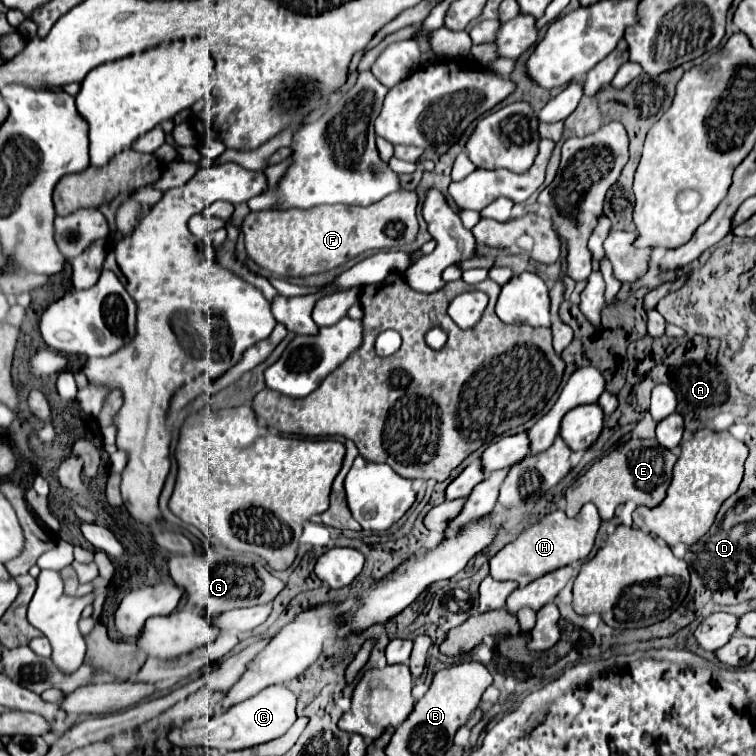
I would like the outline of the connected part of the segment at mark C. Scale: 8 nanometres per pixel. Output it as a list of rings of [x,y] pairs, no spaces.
[[[272,685],[258,695],[230,707],[220,717],[194,719],[178,729],[174,729],[168,739],[178,747],[212,747],[218,751],[240,751],[256,747],[258,743],[268,743],[284,735],[296,721],[296,695],[282,685]]]

